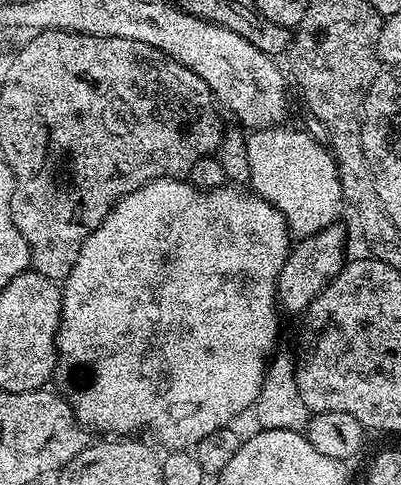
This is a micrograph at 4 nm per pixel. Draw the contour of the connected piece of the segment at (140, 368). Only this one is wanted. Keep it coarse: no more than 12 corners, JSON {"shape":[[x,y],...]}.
{"shape":[[124,196],[62,282],[54,385],[188,451],[253,405],[286,219]]}

